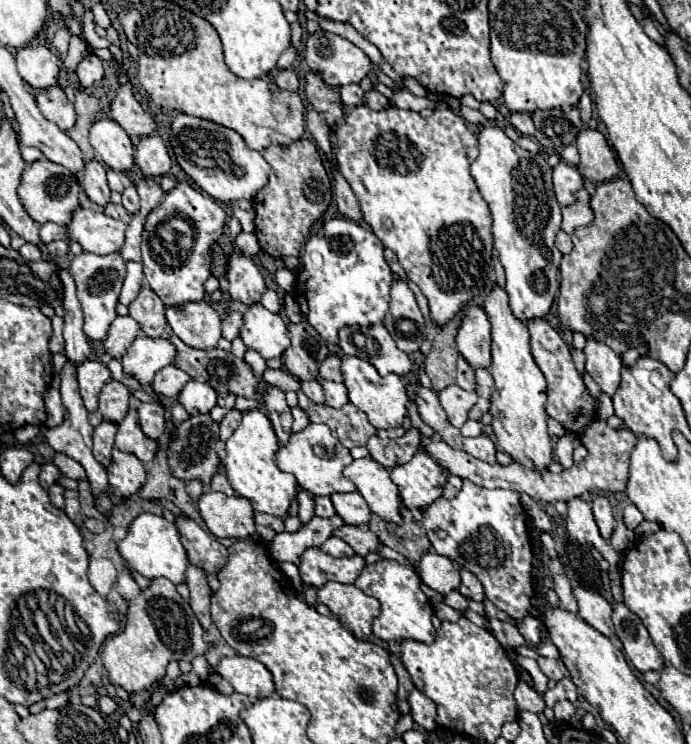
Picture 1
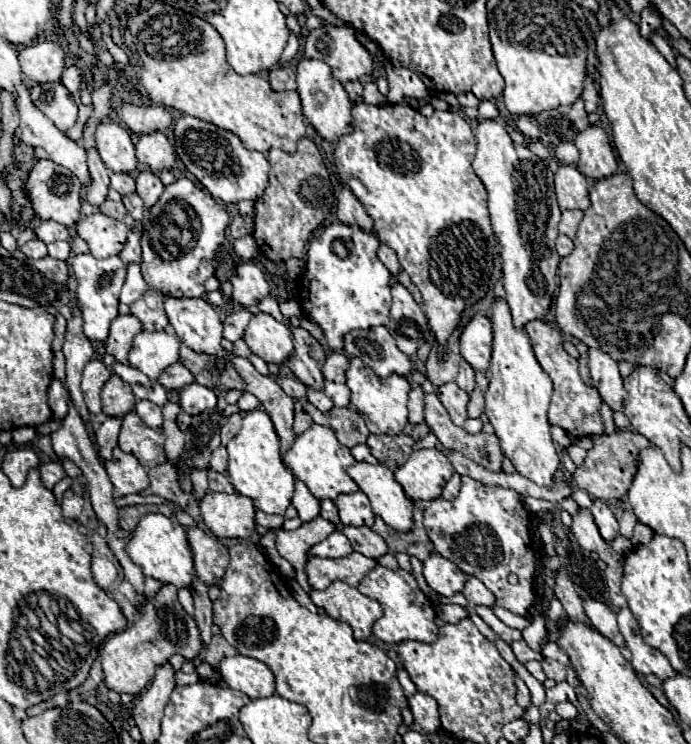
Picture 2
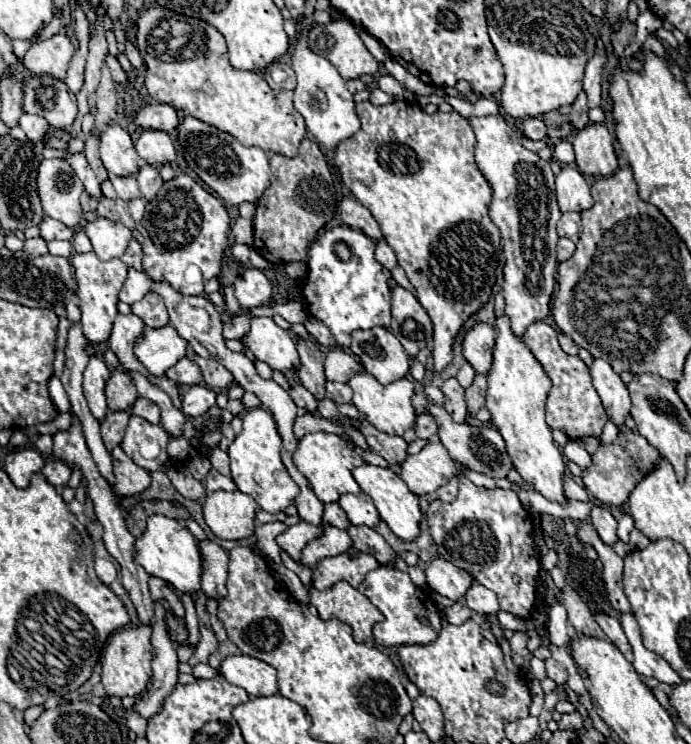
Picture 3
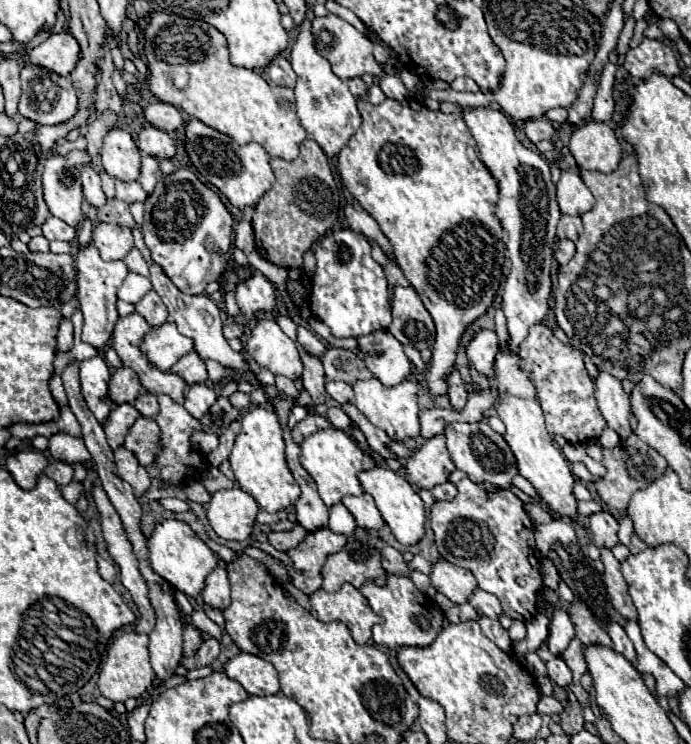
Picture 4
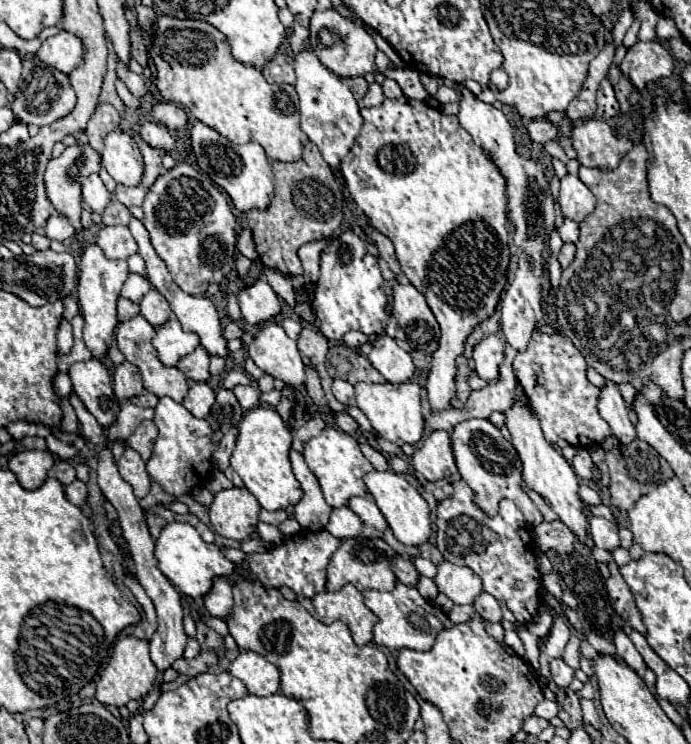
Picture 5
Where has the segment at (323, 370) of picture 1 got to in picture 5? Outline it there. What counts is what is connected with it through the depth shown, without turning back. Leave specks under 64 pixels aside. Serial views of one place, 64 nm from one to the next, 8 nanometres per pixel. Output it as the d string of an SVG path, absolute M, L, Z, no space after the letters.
M336 342L330 346L326 356L326 370L330 378L340 378L350 384L356 382L384 382L384 378L372 368L366 356L360 352L344 346L342 342Z

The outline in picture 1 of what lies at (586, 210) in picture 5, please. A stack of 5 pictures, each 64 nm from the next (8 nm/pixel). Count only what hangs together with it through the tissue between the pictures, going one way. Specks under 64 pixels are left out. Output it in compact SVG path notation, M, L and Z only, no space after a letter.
M568 162L556 164L556 168L552 172L552 180L554 180L554 194L560 202L560 206L572 204L576 188L580 188L584 184L584 178L580 176L578 168L574 164L568 164Z

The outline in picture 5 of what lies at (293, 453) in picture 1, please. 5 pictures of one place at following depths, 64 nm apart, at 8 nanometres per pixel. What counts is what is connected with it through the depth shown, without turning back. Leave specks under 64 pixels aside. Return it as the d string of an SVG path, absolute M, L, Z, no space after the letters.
M328 426L328 428L322 430L320 436L314 436L304 444L302 456L304 456L306 464L308 464L308 468L312 470L312 474L318 478L324 500L330 506L338 508L338 506L344 506L348 502L348 498L366 494L366 486L362 482L362 476L366 472L372 472L374 466L370 464L370 460L364 458L364 454L360 452L358 442L350 434Z

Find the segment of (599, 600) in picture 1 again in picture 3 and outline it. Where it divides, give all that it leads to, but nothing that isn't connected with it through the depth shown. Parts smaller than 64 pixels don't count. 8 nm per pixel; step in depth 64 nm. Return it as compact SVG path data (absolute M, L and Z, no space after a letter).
M592 612L592 616L594 616L594 620L598 622L598 626L604 630L604 634L608 636L608 640L610 640L622 654L630 652L630 644L628 644L626 636L624 636L624 632L622 632L622 626L620 626L620 622L618 622L616 618L612 618L612 616L608 616L608 614L602 614L602 612Z

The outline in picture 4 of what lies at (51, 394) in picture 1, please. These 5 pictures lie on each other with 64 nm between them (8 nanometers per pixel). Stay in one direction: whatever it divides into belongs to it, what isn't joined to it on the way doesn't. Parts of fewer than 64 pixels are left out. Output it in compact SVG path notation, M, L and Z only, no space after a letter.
M52 376L52 380L50 380L50 390L52 390L52 396L54 396L54 400L60 404L60 406L66 406L68 404L68 400L66 400L66 392L64 392L64 386L62 386L62 380L60 380L60 376Z

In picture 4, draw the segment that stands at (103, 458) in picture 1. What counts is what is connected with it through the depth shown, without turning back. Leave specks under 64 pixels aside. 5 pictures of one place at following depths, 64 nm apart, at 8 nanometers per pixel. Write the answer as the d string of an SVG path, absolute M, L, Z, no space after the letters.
M122 404L117 406L108 416L106 424L104 424L104 434L108 438L108 444L112 450L116 450L118 446L124 444L124 436L128 432L128 428L134 424L134 420L140 414L136 412L134 406L130 404Z

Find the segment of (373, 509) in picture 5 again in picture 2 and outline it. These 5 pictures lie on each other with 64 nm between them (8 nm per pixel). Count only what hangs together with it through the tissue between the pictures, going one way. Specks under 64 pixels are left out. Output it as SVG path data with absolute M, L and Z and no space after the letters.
M358 490L352 494L338 494L334 500L342 524L352 524L352 526L372 526L374 524L374 512L370 508L368 498Z

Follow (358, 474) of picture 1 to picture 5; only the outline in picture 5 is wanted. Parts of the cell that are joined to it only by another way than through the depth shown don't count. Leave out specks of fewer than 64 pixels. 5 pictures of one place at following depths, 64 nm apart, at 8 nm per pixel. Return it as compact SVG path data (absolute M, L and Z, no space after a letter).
M392 470L386 472L368 472L364 474L364 484L368 492L374 496L380 512L384 514L388 526L392 528L394 536L404 544L404 546L418 546L428 540L430 536L430 508L426 500L418 494L418 490L406 480L406 476L396 474Z

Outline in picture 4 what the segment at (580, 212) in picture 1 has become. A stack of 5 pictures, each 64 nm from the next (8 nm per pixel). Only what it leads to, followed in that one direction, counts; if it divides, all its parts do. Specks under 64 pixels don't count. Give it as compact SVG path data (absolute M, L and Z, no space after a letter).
M564 214L560 218L560 222L558 222L558 238L568 238L568 240L576 242L578 236L580 236L580 232L582 232L582 220L580 220L580 216L568 216L568 214Z

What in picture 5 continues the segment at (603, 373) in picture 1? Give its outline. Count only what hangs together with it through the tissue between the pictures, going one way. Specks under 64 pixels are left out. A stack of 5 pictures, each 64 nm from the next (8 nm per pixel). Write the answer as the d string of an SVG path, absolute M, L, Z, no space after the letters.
M606 380L604 388L600 388L598 412L608 422L612 434L620 440L620 444L628 444L636 438L634 424L628 420L628 410L630 406L624 402L620 388L612 380Z

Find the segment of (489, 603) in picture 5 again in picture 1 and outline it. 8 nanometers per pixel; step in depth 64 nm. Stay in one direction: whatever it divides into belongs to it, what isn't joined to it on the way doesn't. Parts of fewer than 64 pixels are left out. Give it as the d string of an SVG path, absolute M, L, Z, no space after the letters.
M460 568L460 578L462 578L462 584L460 584L460 588L458 588L460 594L470 596L470 598L474 598L474 600L478 600L478 602L482 602L482 600L486 598L480 580L478 580L470 570Z

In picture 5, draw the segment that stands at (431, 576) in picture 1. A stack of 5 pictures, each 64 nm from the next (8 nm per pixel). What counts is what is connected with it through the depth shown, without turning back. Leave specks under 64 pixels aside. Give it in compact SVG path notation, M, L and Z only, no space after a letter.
M446 560L442 564L438 564L434 584L454 604L472 604L476 600L476 596L482 592L480 578L470 568L456 566Z

